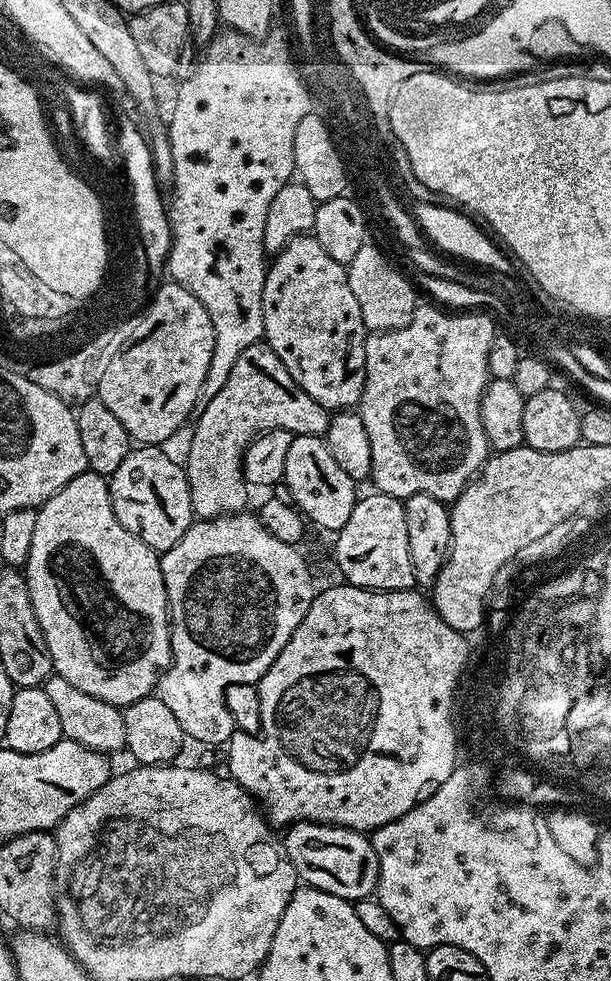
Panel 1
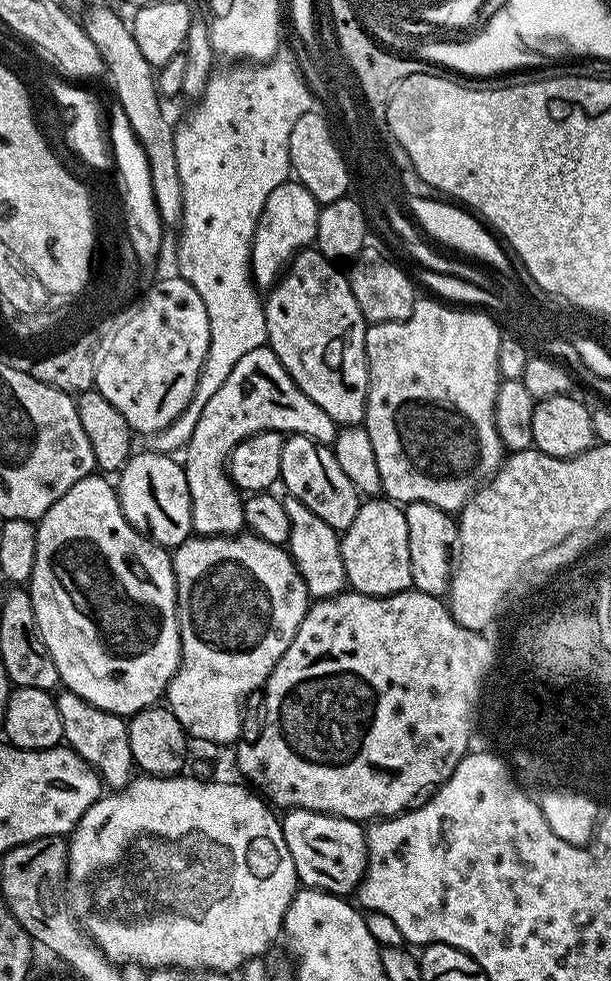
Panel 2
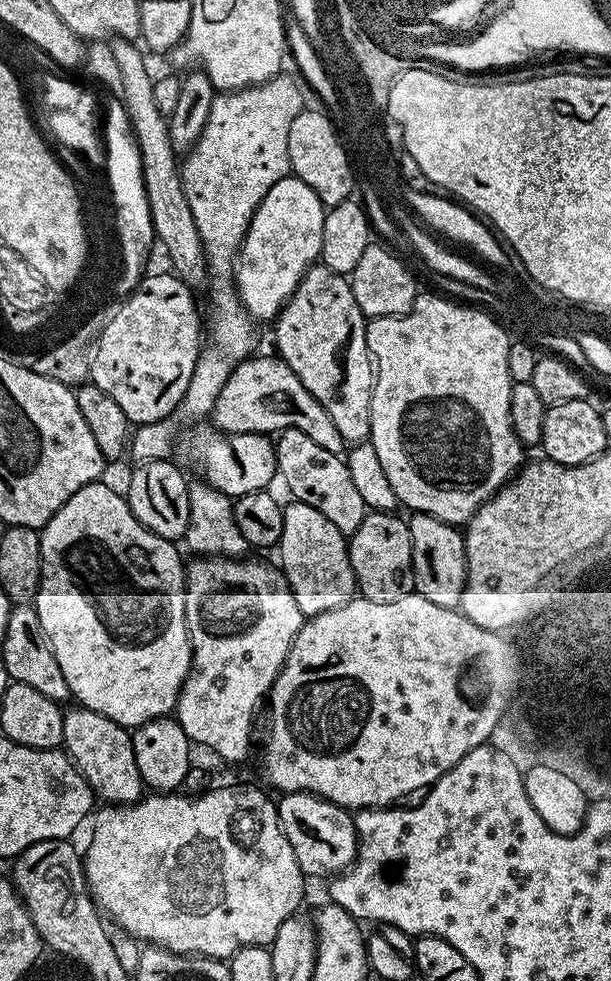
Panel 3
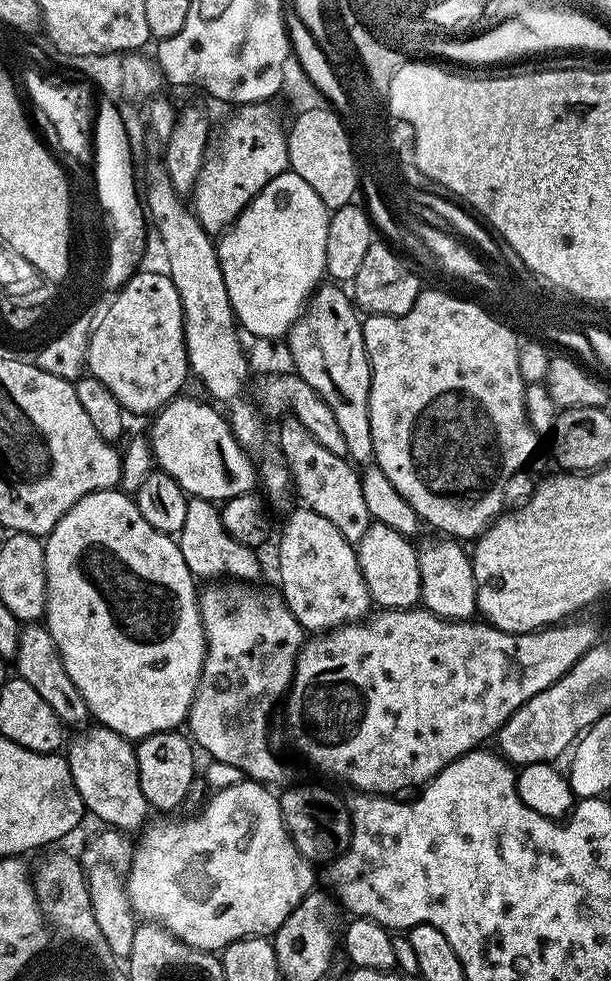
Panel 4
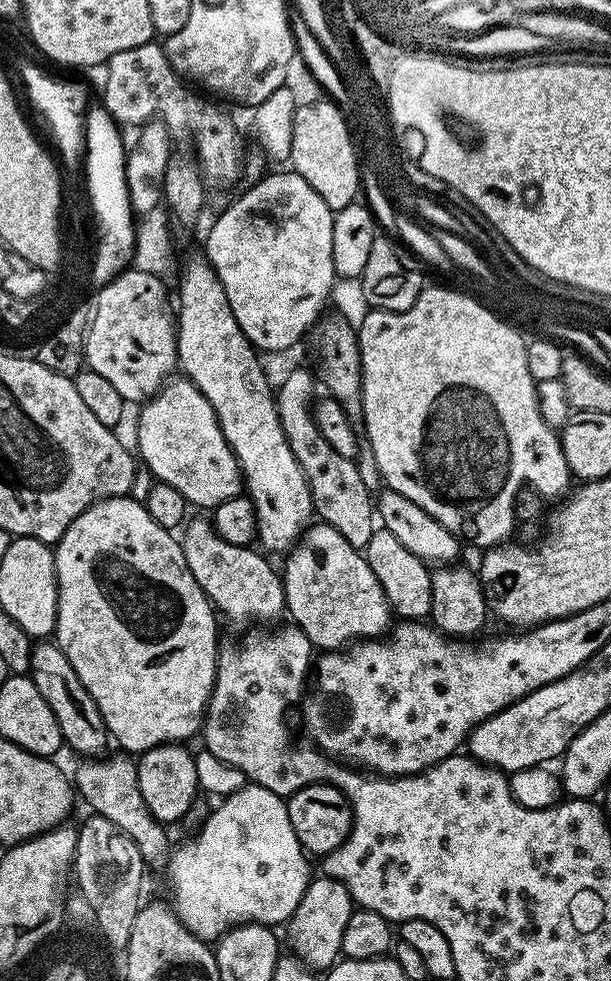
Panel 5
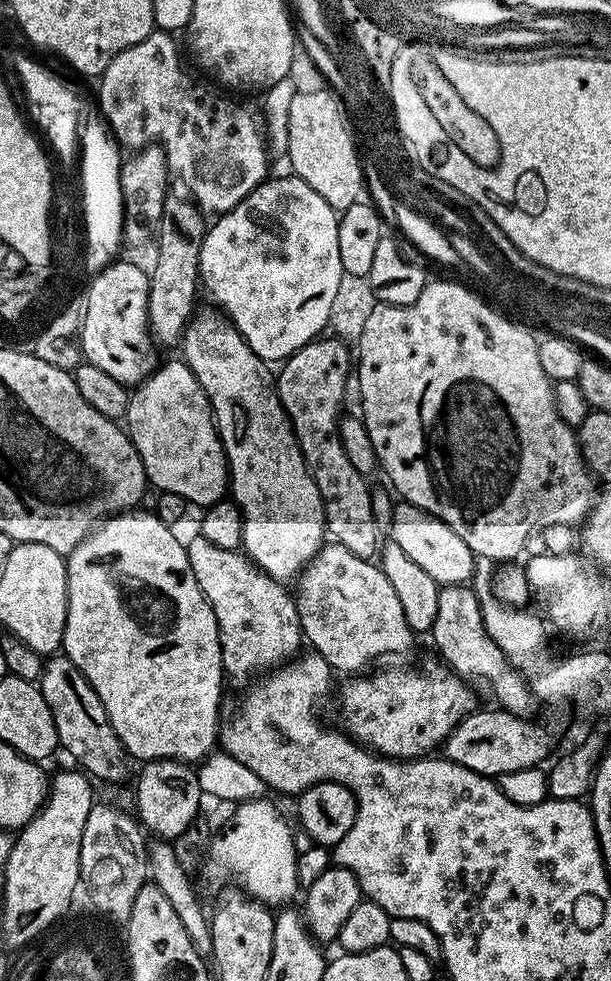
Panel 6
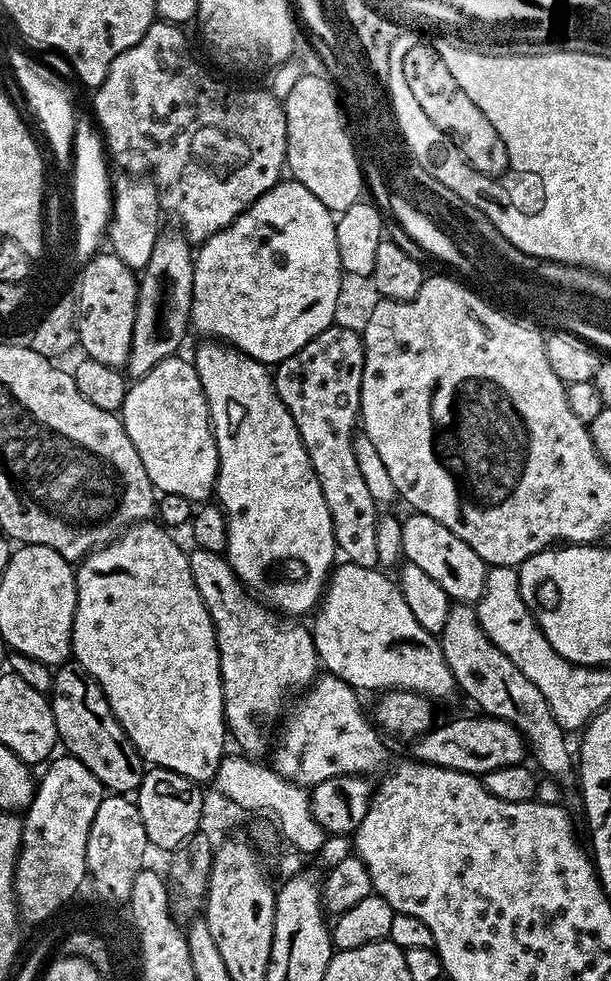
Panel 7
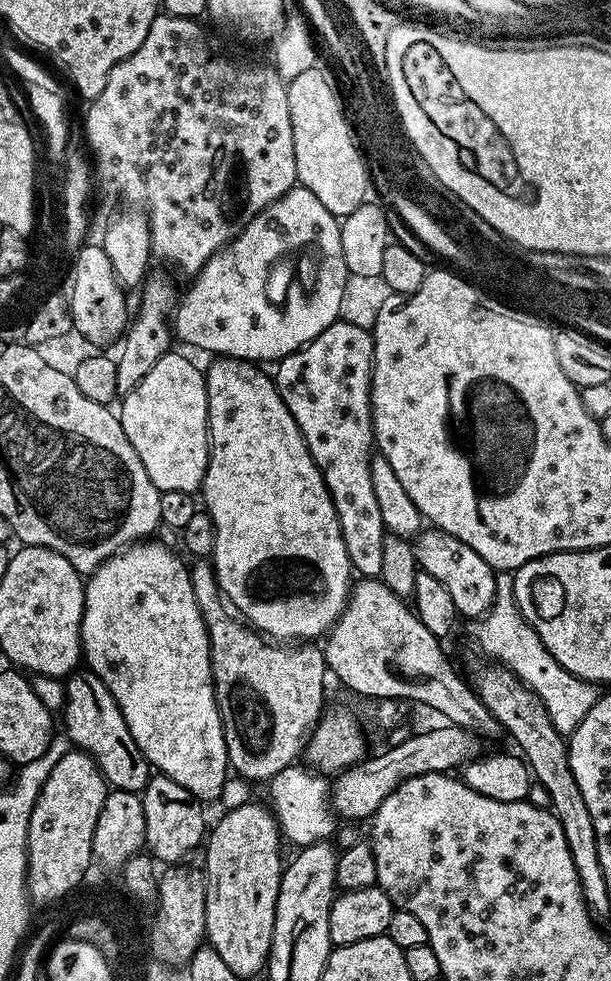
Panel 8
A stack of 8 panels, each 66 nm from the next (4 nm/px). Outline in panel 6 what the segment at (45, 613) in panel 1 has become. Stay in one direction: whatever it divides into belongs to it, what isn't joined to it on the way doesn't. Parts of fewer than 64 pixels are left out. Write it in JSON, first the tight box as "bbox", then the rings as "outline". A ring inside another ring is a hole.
{"bbox":[62,510,226,762],"outline":[[[133,510],[130,512],[118,512],[115,516],[109,516],[107,520],[101,520],[86,539],[78,542],[78,546],[74,546],[74,550],[69,552],[66,557],[68,566],[68,609],[66,610],[66,630],[64,631],[64,642],[62,645],[63,655],[70,658],[70,662],[74,662],[74,666],[78,666],[78,670],[82,670],[82,674],[86,678],[86,682],[90,682],[90,686],[94,686],[94,694],[98,694],[98,698],[102,698],[102,706],[106,706],[106,714],[110,718],[110,726],[114,726],[114,734],[118,734],[118,738],[122,742],[122,746],[126,749],[129,757],[133,761],[147,762],[149,760],[182,760],[185,762],[199,762],[213,751],[218,744],[218,729],[222,719],[222,707],[220,708],[220,691],[224,688],[224,680],[226,681],[226,673],[224,671],[224,663],[222,662],[222,650],[220,649],[220,635],[218,634],[218,622],[214,618],[214,610],[210,606],[210,602],[202,594],[202,590],[198,586],[198,578],[194,578],[194,570],[190,570],[190,558],[188,557],[188,549],[175,536],[173,529],[167,524],[163,524],[156,516],[155,511],[140,512],[141,510]]]}

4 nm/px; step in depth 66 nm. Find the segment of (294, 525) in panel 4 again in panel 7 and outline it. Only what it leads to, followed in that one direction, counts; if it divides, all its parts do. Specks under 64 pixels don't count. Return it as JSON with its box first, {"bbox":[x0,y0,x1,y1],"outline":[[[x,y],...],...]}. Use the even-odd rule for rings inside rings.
{"bbox":[310,562,457,702],"outline":[[[347,562],[337,563],[333,567],[324,595],[311,617],[313,620],[310,620],[319,663],[325,673],[337,676],[357,690],[380,688],[417,692],[432,702],[444,700],[451,692],[455,693],[457,687],[454,674],[450,674],[450,666],[446,666],[440,641],[433,633],[418,626],[418,618],[410,614],[410,606],[406,606],[406,598],[402,598],[399,583],[388,576],[391,575],[379,567],[367,568]]]}

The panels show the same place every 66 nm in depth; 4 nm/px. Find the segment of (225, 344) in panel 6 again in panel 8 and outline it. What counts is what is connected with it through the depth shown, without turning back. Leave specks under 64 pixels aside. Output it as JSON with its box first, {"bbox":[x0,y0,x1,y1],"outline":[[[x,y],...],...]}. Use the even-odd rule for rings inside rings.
{"bbox":[202,358,354,642],"outline":[[[216,358],[213,361],[213,364],[206,368],[210,451],[202,485],[202,504],[214,522],[214,550],[210,557],[210,563],[216,571],[216,581],[225,601],[251,627],[265,637],[271,638],[276,642],[315,641],[317,639],[315,636],[321,635],[320,637],[323,637],[332,631],[336,621],[344,613],[344,607],[348,604],[348,594],[354,583],[352,563],[346,554],[346,542],[342,538],[342,526],[338,522],[338,514],[334,510],[334,502],[330,498],[326,482],[322,478],[322,474],[302,438],[302,430],[298,430],[298,422],[294,422],[290,410],[286,410],[286,402],[282,402],[282,398],[278,394],[275,379],[269,373],[267,376],[260,369],[263,367],[257,366],[251,360]]]}

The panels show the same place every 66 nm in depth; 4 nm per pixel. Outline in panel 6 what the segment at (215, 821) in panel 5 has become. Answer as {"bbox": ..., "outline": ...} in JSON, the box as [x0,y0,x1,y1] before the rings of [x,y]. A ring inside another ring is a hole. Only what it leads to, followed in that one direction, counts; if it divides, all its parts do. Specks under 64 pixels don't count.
{"bbox":[202,798,298,906],"outline":[[[268,798],[245,800],[235,805],[233,812],[236,813],[233,814],[228,828],[221,830],[220,837],[218,837],[218,832],[208,847],[207,855],[202,863],[205,878],[212,884],[220,884],[219,886],[227,885],[229,881],[235,882],[252,899],[259,900],[262,904],[269,906],[287,905],[291,901],[288,899],[296,892],[296,859],[298,859],[298,853],[294,828],[292,832],[291,826],[284,821],[283,814],[268,801]]]}

